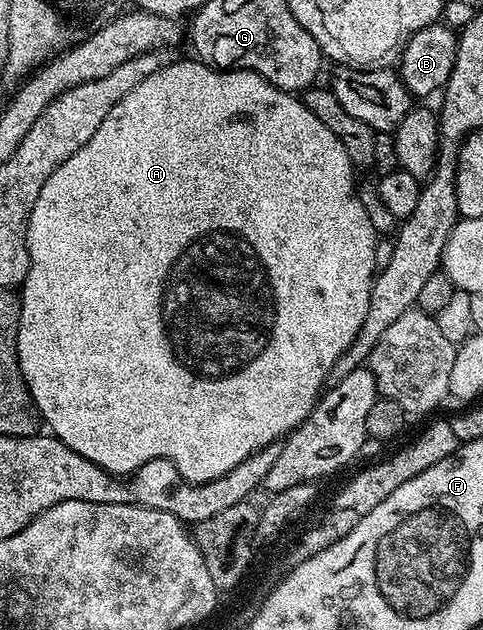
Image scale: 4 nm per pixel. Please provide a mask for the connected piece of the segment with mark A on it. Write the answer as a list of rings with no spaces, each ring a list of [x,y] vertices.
[[[201,61],[194,63],[170,63],[167,62],[152,77],[140,81],[128,97],[124,97],[104,117],[104,125],[92,133],[92,141],[84,145],[64,165],[60,165],[44,181],[44,189],[40,189],[40,197],[36,197],[36,205],[30,210],[30,224],[26,226],[26,244],[30,250],[30,268],[28,277],[20,288],[22,296],[22,316],[20,317],[20,329],[18,330],[18,360],[22,366],[22,376],[26,378],[26,384],[30,395],[34,398],[34,406],[38,408],[39,416],[44,420],[54,438],[58,439],[68,449],[80,453],[88,461],[100,465],[105,471],[111,471],[119,477],[129,477],[135,471],[153,459],[167,459],[176,465],[176,469],[182,474],[188,483],[207,483],[240,465],[252,453],[264,449],[270,443],[279,442],[290,434],[294,428],[310,416],[314,404],[323,394],[324,388],[330,379],[330,371],[340,361],[340,357],[356,341],[360,329],[364,325],[364,319],[368,317],[368,303],[370,291],[374,287],[376,268],[378,263],[379,236],[372,229],[372,221],[368,221],[368,213],[364,209],[359,192],[354,191],[354,174],[356,168],[350,162],[344,145],[340,145],[338,138],[334,136],[312,113],[307,109],[305,102],[297,94],[282,91],[274,87],[263,75],[257,75],[255,71],[243,71],[241,69],[219,69],[213,65],[207,65]]]

